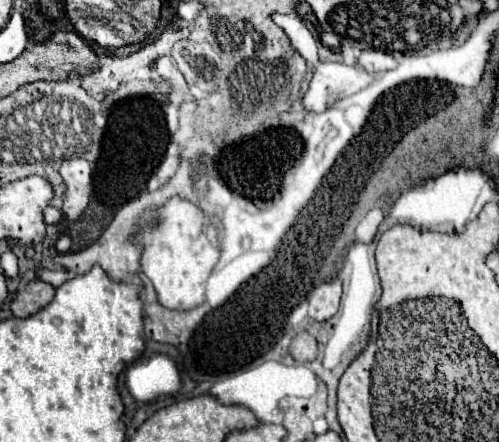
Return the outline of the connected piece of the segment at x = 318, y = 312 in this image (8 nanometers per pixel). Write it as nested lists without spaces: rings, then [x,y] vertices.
[[[337,277],[319,283],[309,293],[309,315],[317,321],[333,317],[339,309],[339,297],[341,297],[341,281]]]

